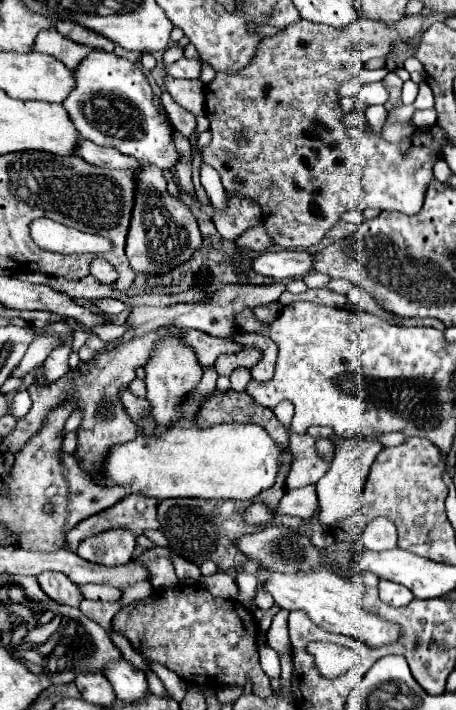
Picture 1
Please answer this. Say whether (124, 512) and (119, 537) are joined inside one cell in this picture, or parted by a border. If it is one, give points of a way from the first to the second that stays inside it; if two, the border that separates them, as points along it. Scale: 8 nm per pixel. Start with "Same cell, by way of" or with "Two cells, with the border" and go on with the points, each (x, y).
Two cells, with the border (76, 553), (78, 544), (82, 540), (87, 539), (88, 536), (96, 535), (98, 532), (105, 532), (114, 528), (127, 528), (137, 537)

